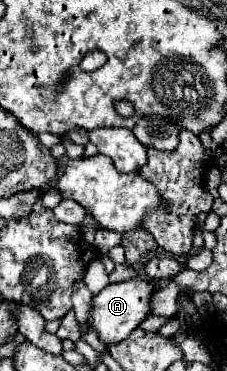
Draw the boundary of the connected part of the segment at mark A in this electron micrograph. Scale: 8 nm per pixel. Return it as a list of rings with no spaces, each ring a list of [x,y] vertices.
[[[139,277],[107,285],[99,295],[93,297],[93,319],[89,321],[89,323],[93,323],[91,329],[95,329],[99,333],[101,341],[105,345],[127,339],[129,333],[133,329],[137,329],[151,315],[149,301],[151,301],[153,293],[155,293],[155,285],[151,281],[145,281]]]

